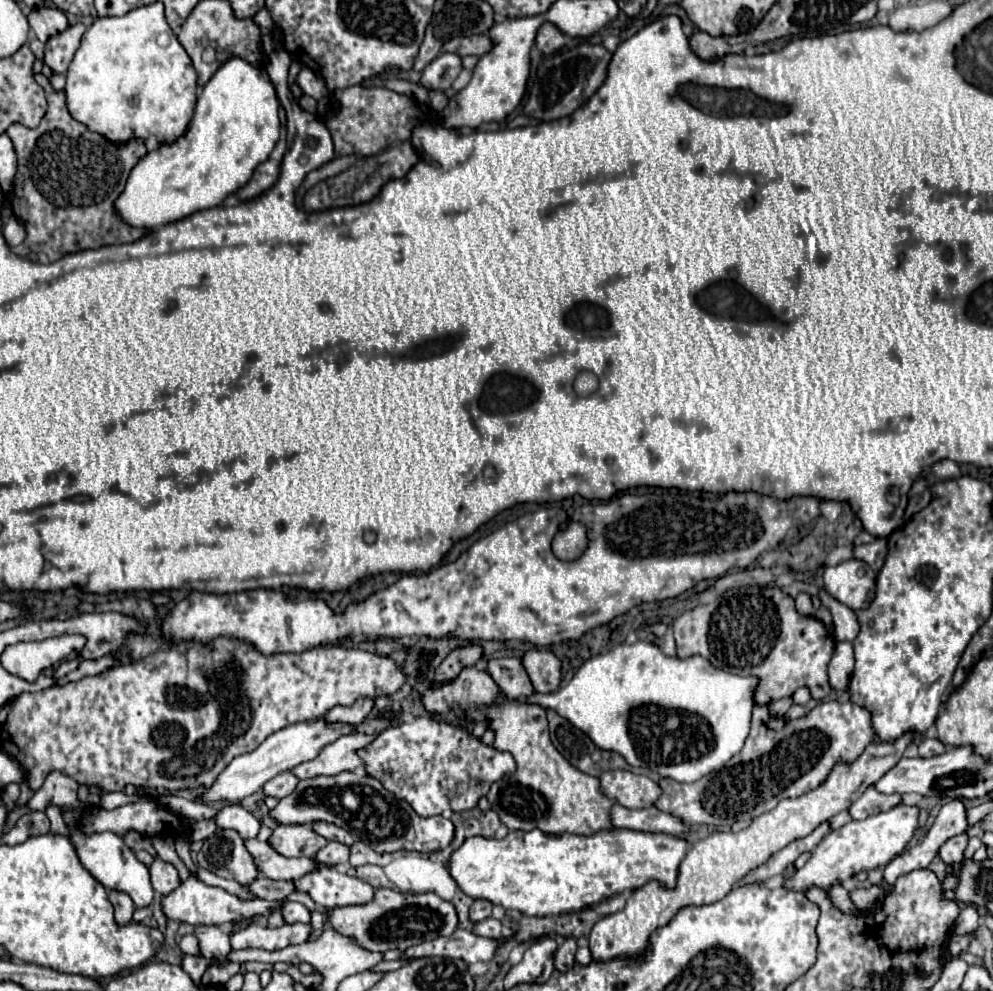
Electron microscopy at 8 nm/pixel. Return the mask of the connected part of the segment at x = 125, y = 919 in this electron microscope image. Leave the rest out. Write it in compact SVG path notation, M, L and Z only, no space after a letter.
M109 892L109 902L115 908L115 922L125 926L133 920L133 912L135 912L135 904L129 896L125 896L125 892Z

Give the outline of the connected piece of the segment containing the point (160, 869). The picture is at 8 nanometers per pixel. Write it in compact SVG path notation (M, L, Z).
M155 860L149 866L149 874L151 874L153 890L159 892L159 894L163 894L163 896L171 894L181 884L175 866L169 864L169 862L163 862L163 860Z

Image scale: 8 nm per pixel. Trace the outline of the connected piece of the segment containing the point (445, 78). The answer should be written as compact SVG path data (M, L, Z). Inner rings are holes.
M441 52L425 70L421 76L421 86L427 90L445 90L453 84L453 80L463 70L461 58L451 52Z

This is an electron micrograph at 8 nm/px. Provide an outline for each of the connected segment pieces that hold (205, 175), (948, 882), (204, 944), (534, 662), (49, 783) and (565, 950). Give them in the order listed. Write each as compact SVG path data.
M239 56L229 58L205 84L185 134L169 146L161 144L155 152L149 152L145 158L141 158L139 164L133 168L125 192L117 198L115 204L119 216L135 228L157 228L191 216L193 212L219 206L225 196L233 194L237 188L247 184L257 164L269 158L271 150L279 140L279 128L279 98L267 72L257 66L251 66Z
M953 864L953 866L947 866L945 870L945 878L943 878L943 890L953 890L959 886L959 870L961 870L961 864Z
M197 926L195 936L199 940L199 950L205 958L215 958L225 964L225 956L231 952L229 936L219 926Z
M527 650L523 666L535 686L535 692L555 692L561 682L561 662L549 650Z
M51 772L47 778L45 778L45 784L41 786L41 790L37 790L33 794L33 798L27 802L29 810L41 810L45 812L47 806L57 806L57 808L73 808L77 810L81 806L79 798L77 798L77 788L79 784L61 774L61 772Z
M565 938L565 940L559 944L557 952L555 952L555 968L557 968L559 972L571 970L573 964L575 964L575 952L577 952L577 942L575 942L575 938Z

